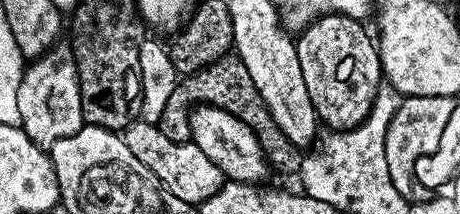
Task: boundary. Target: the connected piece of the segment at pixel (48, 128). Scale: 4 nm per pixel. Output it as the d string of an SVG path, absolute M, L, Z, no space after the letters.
M56 42L50 50L36 56L24 68L21 85L17 89L17 111L24 133L46 151L56 141L72 136L85 125L81 109L80 81L70 44Z

